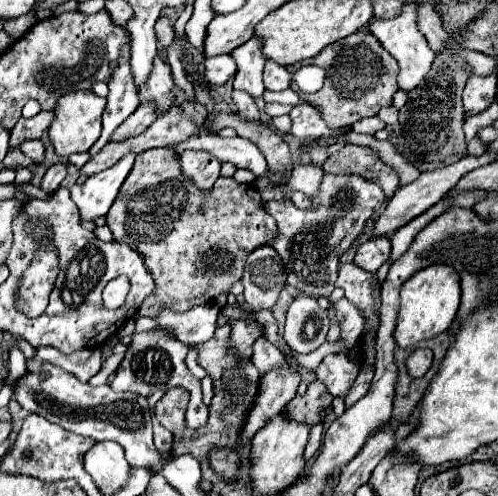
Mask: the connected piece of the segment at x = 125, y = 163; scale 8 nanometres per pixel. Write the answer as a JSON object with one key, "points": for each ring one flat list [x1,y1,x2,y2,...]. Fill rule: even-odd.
{"points":[[133,151,129,155,123,155,115,167,109,167,93,177,89,177,83,185,71,187,71,199,79,207,81,219,93,221,95,217,107,215,111,203,115,201,125,177,129,175,133,163,135,163]]}

